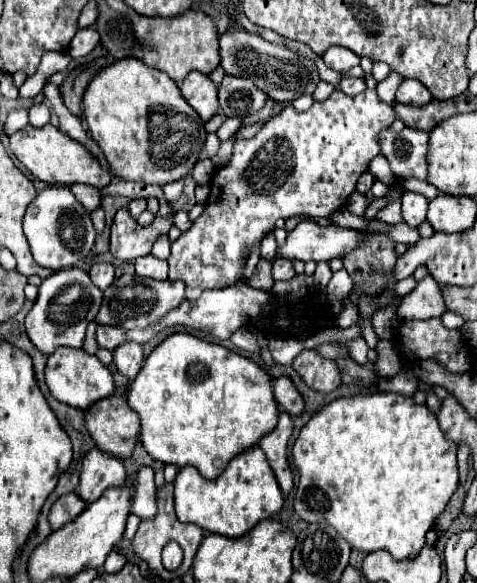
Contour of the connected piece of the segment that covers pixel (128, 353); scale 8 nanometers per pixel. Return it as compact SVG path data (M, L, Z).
M123 343L113 351L113 363L121 375L127 379L135 379L135 375L143 367L143 347L139 343Z

